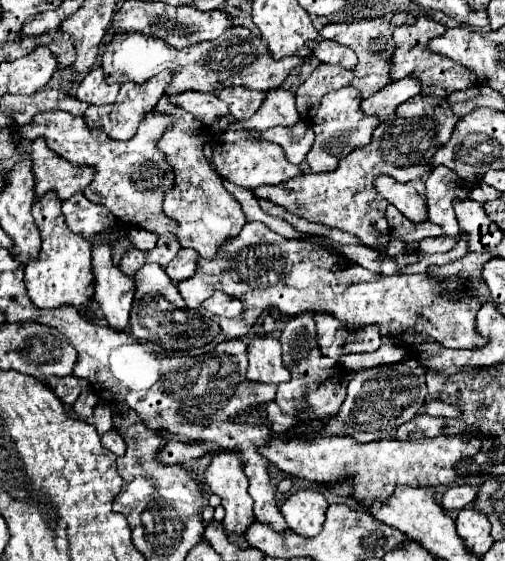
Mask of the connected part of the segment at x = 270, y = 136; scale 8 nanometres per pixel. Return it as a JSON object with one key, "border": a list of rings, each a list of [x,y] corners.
{"border":[[[298,121],[292,127],[274,127],[266,131],[254,131],[250,133],[256,141],[272,141],[284,149],[284,155],[290,163],[300,165],[306,159],[306,153],[310,151],[314,143],[314,131],[306,121]]]}

